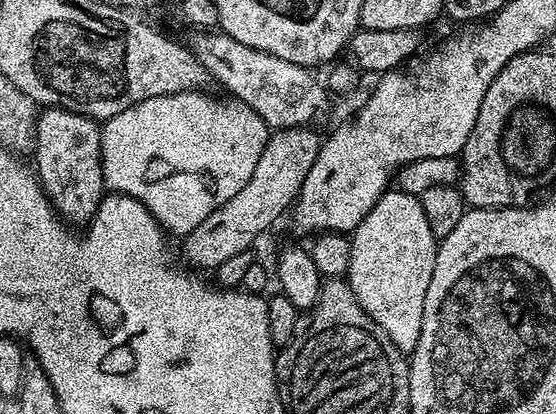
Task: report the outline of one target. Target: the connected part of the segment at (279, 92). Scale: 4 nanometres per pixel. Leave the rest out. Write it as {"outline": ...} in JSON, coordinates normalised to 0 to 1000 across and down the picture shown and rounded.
{"outline":[[[392,70],[362,72],[345,80],[340,118],[351,143],[372,169],[381,191],[387,188],[410,217],[417,239],[441,249],[455,271],[462,271],[489,316],[518,314],[529,304],[550,307],[552,295],[581,251],[583,210],[565,188],[561,171],[550,159],[536,159],[520,145],[505,145],[505,135],[491,135],[484,126],[469,126],[462,116],[448,116],[433,106],[433,97],[419,97],[419,87],[396,77]]]}

